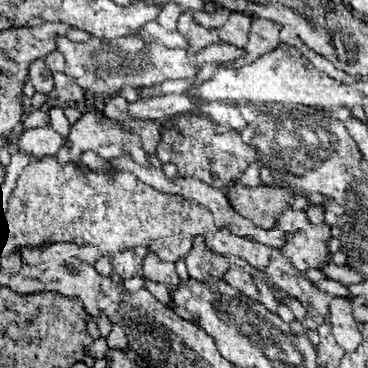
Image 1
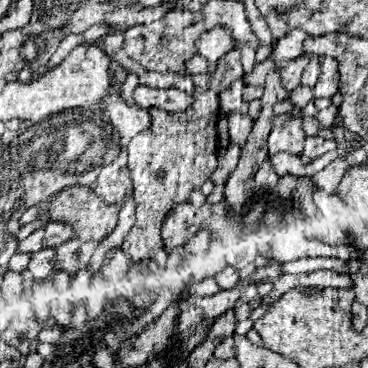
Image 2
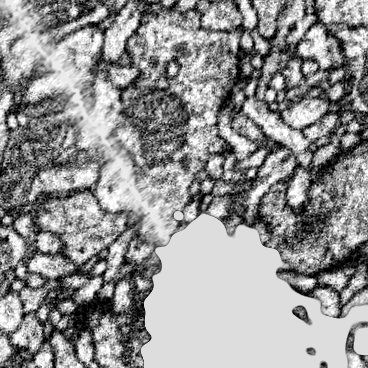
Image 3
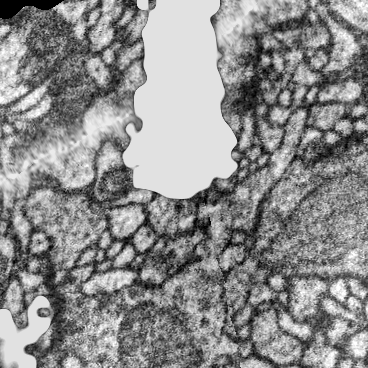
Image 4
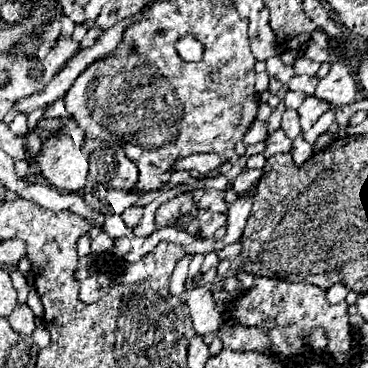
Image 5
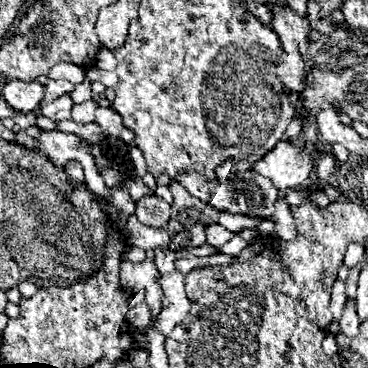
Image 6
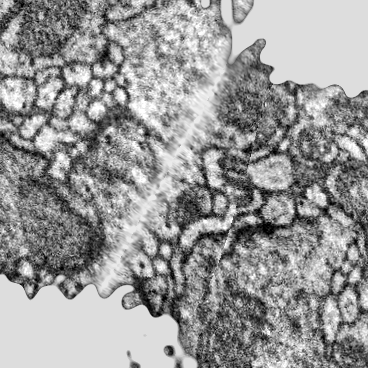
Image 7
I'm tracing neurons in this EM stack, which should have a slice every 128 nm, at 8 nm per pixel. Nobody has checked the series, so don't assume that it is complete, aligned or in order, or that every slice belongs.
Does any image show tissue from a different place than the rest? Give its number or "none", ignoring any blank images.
none

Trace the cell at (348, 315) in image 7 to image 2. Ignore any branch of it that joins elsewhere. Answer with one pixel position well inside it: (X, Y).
(25, 328)

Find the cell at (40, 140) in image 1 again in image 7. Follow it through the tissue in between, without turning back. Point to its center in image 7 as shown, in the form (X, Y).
(63, 105)

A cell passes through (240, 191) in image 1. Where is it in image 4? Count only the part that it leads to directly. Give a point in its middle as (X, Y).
(164, 341)

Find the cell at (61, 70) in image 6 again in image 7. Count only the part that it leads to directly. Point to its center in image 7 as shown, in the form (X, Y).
(77, 76)

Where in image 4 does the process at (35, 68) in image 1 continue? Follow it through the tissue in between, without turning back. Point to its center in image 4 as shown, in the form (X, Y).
(315, 37)

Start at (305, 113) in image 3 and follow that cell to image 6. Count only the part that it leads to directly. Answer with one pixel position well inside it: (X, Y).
(23, 96)

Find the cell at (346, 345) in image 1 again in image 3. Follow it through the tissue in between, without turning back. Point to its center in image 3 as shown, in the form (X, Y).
(8, 316)

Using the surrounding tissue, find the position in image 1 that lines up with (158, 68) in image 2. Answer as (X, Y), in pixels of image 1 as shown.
(216, 61)

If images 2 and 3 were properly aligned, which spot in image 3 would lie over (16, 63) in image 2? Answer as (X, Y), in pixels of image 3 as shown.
(30, 65)

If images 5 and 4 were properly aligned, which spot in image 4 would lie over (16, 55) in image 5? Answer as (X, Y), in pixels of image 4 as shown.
(8, 59)

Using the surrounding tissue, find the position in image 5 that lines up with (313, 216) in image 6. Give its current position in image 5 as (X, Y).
(53, 220)

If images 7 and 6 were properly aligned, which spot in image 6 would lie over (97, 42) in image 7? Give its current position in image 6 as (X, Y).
(92, 53)

